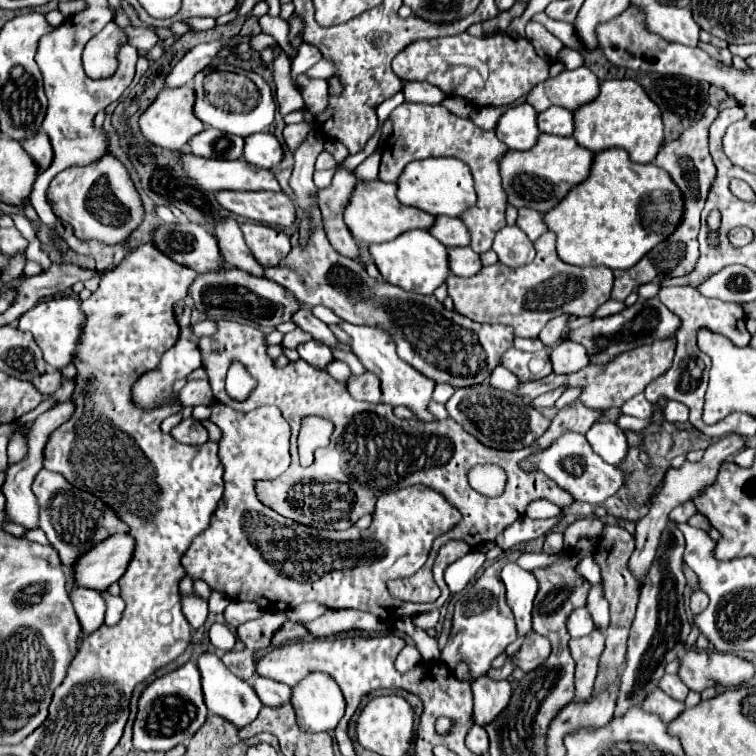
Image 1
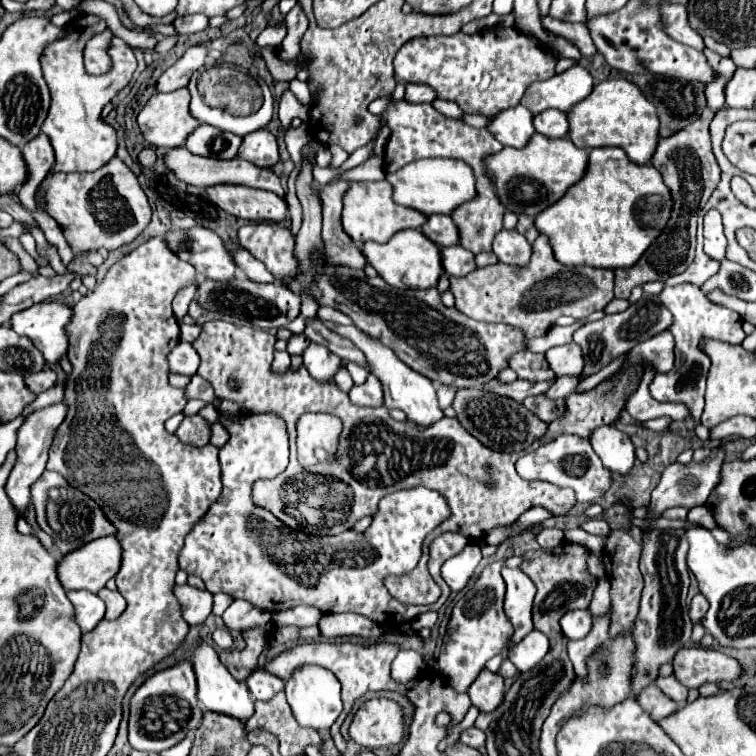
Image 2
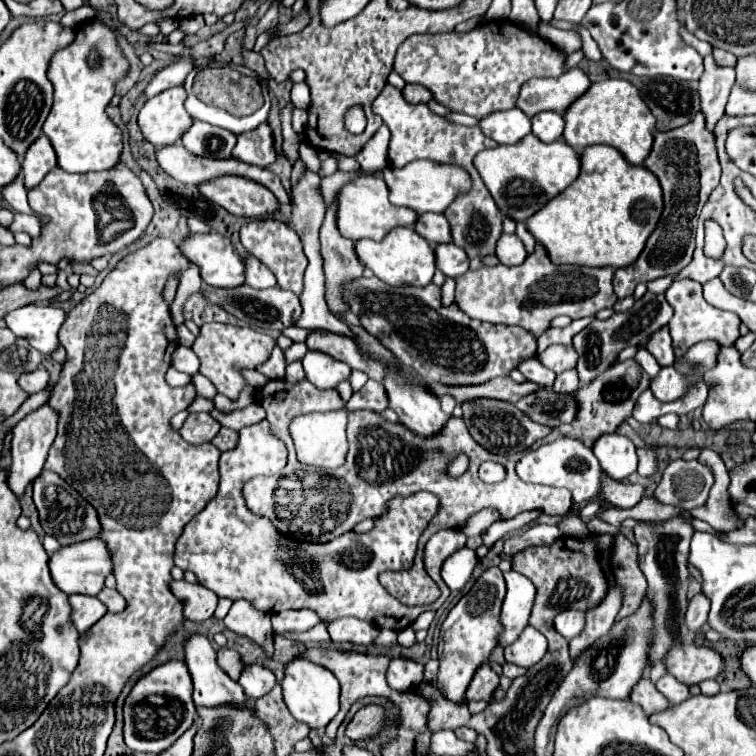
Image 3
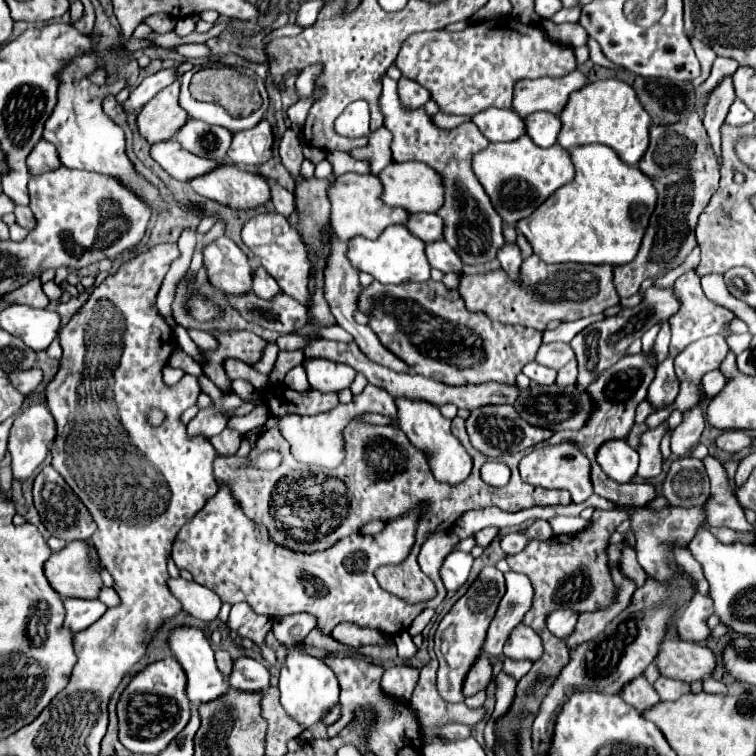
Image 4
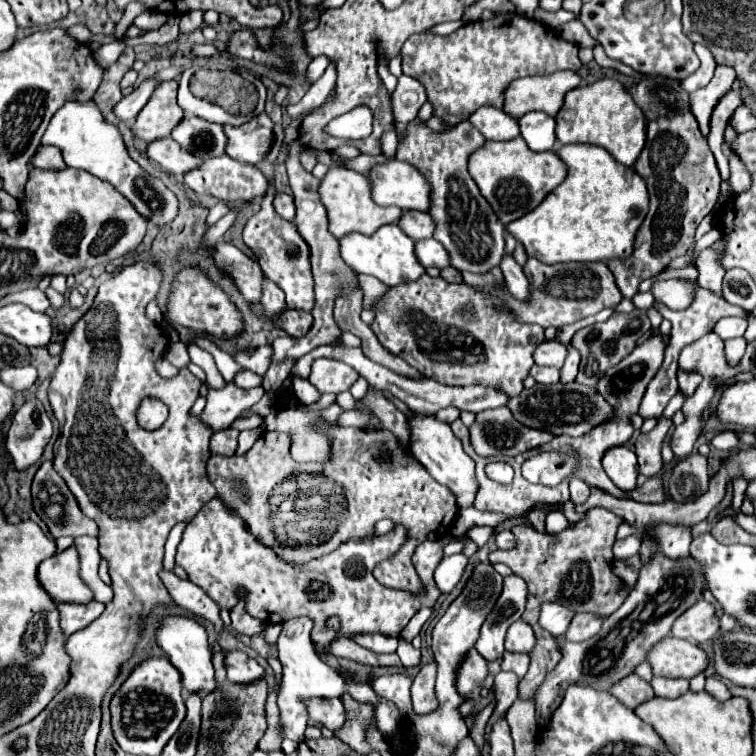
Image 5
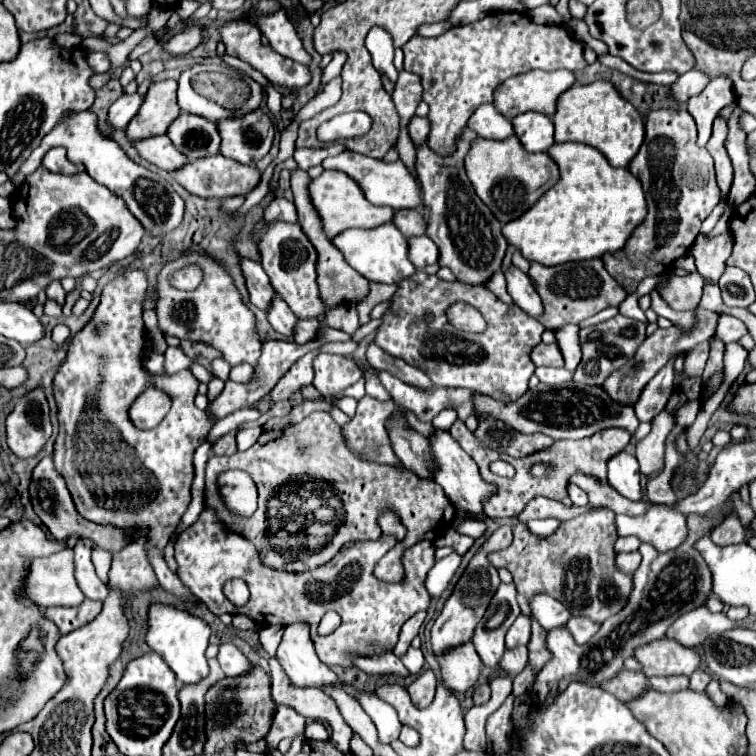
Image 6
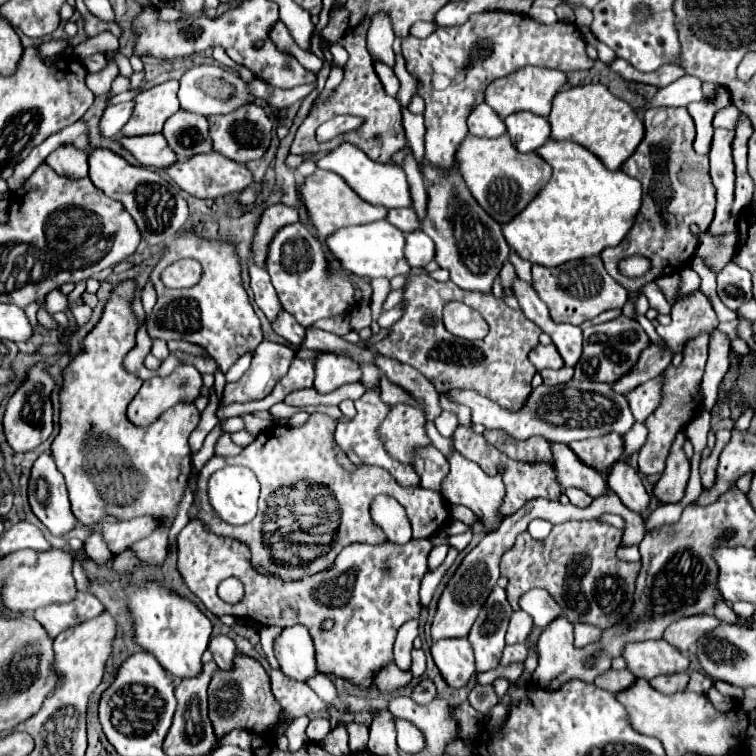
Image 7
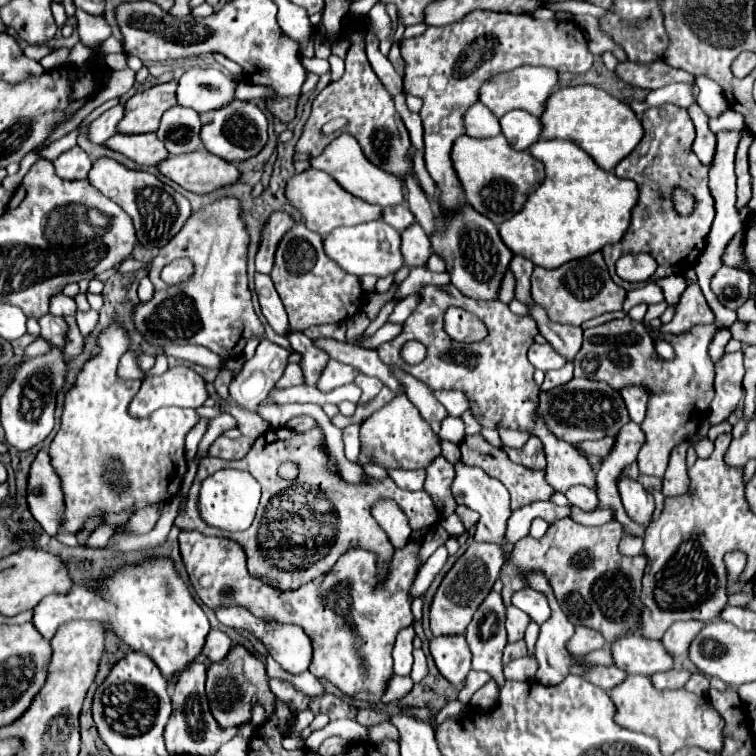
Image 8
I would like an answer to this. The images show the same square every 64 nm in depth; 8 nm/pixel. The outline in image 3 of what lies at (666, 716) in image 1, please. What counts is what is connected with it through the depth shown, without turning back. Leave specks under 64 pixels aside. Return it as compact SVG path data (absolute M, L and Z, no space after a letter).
M640 678L638 684L632 688L630 696L628 696L634 704L640 704L642 710L646 714L652 714L652 712L660 712L664 710L670 702L656 690L656 686L648 680L648 678Z

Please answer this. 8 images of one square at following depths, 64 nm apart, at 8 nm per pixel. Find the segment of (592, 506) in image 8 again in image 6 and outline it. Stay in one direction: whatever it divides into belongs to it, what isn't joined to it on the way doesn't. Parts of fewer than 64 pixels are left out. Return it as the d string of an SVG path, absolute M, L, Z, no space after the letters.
M574 484L568 486L568 496L576 506L586 506L586 504L588 504L588 496L586 496L586 492L584 492L582 488L574 486Z

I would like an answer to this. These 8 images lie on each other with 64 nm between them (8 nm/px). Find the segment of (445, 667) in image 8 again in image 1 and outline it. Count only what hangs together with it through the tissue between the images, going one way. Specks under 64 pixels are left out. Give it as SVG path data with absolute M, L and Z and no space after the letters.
M482 674L472 682L472 694L476 724L484 726L506 708L512 694L512 686L508 680L494 680L488 674Z

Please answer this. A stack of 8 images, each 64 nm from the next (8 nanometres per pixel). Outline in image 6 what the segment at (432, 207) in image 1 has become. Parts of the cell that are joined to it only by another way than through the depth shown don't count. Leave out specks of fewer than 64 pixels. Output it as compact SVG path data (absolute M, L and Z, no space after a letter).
M344 150L334 158L326 158L322 162L322 168L324 170L340 170L340 172L348 174L362 188L364 196L368 196L368 202L372 202L376 206L390 206L394 210L400 210L400 208L418 208L422 204L420 186L410 176L410 172L402 164L402 160L382 162L382 160L374 160L364 154L352 152L352 150Z

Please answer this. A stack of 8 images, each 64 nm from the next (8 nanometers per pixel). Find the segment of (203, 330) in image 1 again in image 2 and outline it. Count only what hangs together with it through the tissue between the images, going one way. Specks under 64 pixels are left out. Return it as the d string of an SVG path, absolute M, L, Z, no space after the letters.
M180 324L180 340L182 342L194 342L198 334L200 334L200 326L198 324L194 324L194 326Z

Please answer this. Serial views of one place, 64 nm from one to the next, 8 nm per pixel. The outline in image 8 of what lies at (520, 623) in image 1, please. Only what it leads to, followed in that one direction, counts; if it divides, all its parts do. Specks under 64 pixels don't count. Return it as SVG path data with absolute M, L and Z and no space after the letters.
M490 592L466 630L466 642L472 652L472 670L488 672L499 688L506 682L502 666L502 648L506 646L504 620L506 610L502 596L498 592Z

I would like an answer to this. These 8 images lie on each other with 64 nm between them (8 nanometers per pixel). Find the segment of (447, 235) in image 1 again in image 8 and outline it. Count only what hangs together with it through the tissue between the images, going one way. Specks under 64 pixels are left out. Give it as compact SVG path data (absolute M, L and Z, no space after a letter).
M398 204L398 206L390 206L382 210L382 220L386 224L390 224L392 228L396 228L398 232L402 232L404 228L408 228L414 222L414 214L410 212L410 208Z

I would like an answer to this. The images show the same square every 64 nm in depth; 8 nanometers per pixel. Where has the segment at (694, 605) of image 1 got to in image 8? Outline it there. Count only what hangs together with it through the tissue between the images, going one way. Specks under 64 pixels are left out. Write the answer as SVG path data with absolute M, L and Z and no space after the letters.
M676 622L668 628L668 632L662 636L662 644L668 650L668 654L674 660L682 660L688 654L688 646L694 640L694 636L700 632L704 624L700 622Z

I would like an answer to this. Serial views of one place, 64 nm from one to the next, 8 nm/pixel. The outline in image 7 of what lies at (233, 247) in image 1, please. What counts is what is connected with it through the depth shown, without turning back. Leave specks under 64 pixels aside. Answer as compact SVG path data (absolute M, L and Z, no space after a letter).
M284 312L284 316L280 316L280 320L276 320L276 324L272 324L272 328L282 338L286 338L294 348L300 348L300 344L306 338L304 328L300 324L296 324L296 320L292 320L292 316L288 316L288 312Z

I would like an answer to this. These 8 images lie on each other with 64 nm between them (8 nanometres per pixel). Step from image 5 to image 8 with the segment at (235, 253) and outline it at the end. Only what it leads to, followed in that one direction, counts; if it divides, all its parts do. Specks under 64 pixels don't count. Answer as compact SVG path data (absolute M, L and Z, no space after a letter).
M256 274L256 294L258 294L260 306L262 306L262 314L268 320L268 324L272 326L272 330L278 336L286 336L290 330L288 328L288 316L286 316L286 310L284 310L280 296L274 290L270 276Z

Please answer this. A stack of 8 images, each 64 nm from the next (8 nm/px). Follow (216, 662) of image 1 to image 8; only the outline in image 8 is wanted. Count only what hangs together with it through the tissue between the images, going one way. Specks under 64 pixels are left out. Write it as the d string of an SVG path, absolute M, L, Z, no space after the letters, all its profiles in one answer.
M168 556L144 558L104 572L92 586L74 584L66 594L50 594L34 608L36 630L50 640L60 624L70 620L96 620L136 652L148 654L164 676L170 676L200 654L210 622L190 594L176 564Z

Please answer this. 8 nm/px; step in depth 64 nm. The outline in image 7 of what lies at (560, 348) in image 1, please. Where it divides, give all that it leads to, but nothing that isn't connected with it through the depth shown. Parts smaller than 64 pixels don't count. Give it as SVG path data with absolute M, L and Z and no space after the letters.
M538 344L534 350L530 350L530 362L536 366L536 370L562 368L564 366L564 362L560 360L560 354L556 352L554 344L548 344L548 346Z

